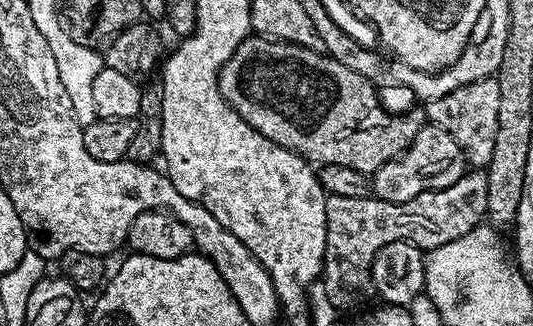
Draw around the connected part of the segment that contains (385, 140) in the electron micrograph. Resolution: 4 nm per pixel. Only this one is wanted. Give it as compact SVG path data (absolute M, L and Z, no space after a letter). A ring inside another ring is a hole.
M251 33L235 49L235 53L231 53L231 57L227 57L227 61L221 67L221 72L217 75L217 87L221 90L222 97L228 101L231 107L237 110L239 117L243 117L243 121L247 121L247 125L251 125L256 131L263 133L263 137L275 141L275 145L283 145L283 149L293 151L296 155L302 155L304 159L308 159L314 165L347 165L351 169L359 169L364 175L368 176L372 176L373 172L379 170L383 164L391 161L396 155L402 155L415 141L419 129L426 126L427 123L425 108L421 105L413 105L417 107L411 108L406 115L388 115L381 108L381 103L377 100L377 91L373 88L376 86L370 80L364 79L359 73L355 73L355 69L347 69L347 65L339 65L339 61L335 61L331 56L322 53L320 50L286 43L283 39L271 39L256 33Z

